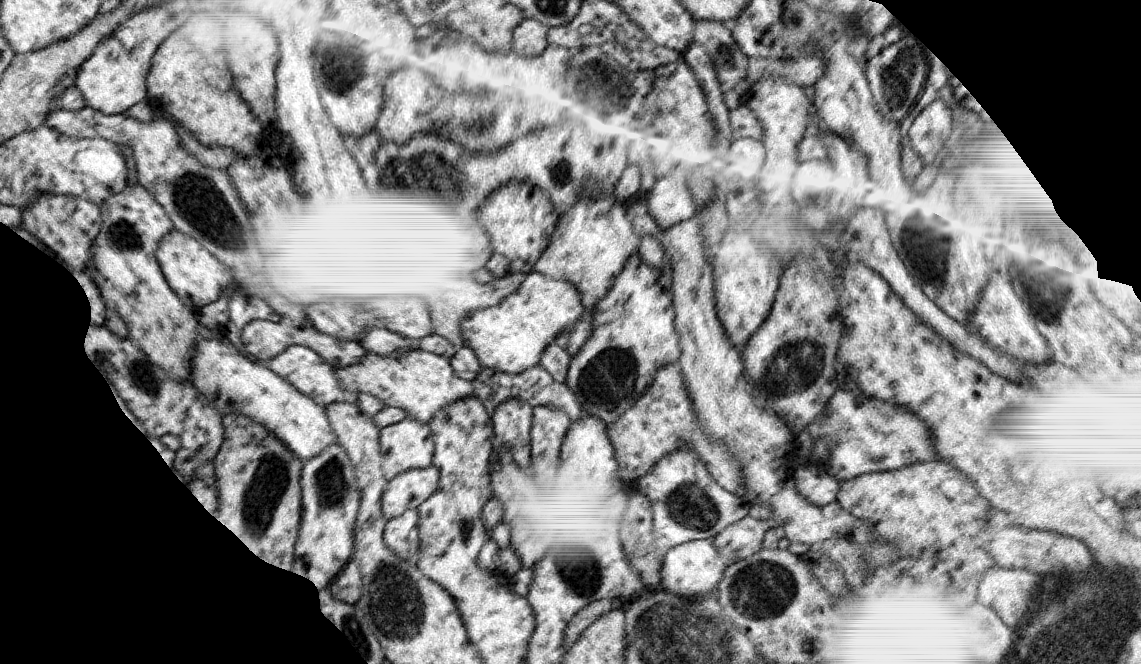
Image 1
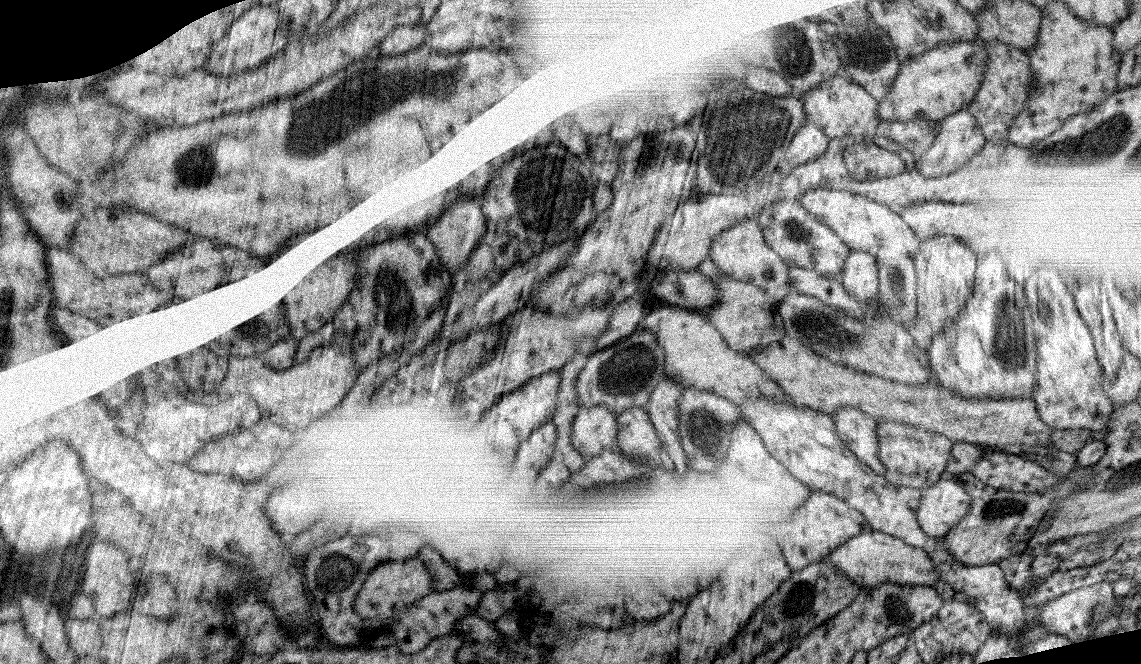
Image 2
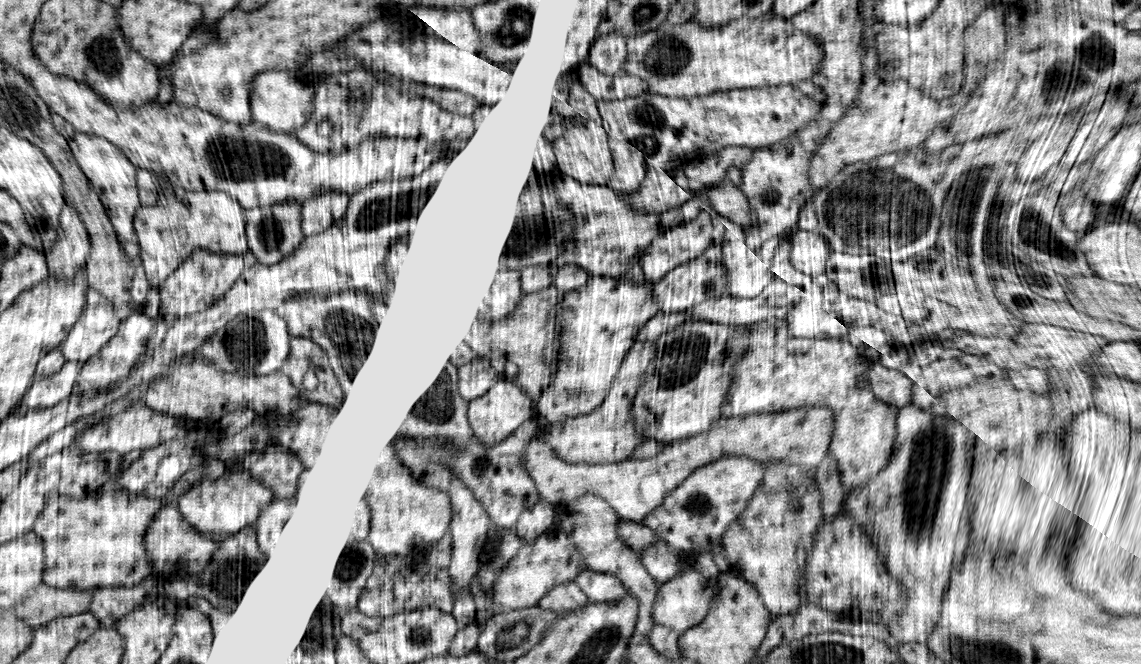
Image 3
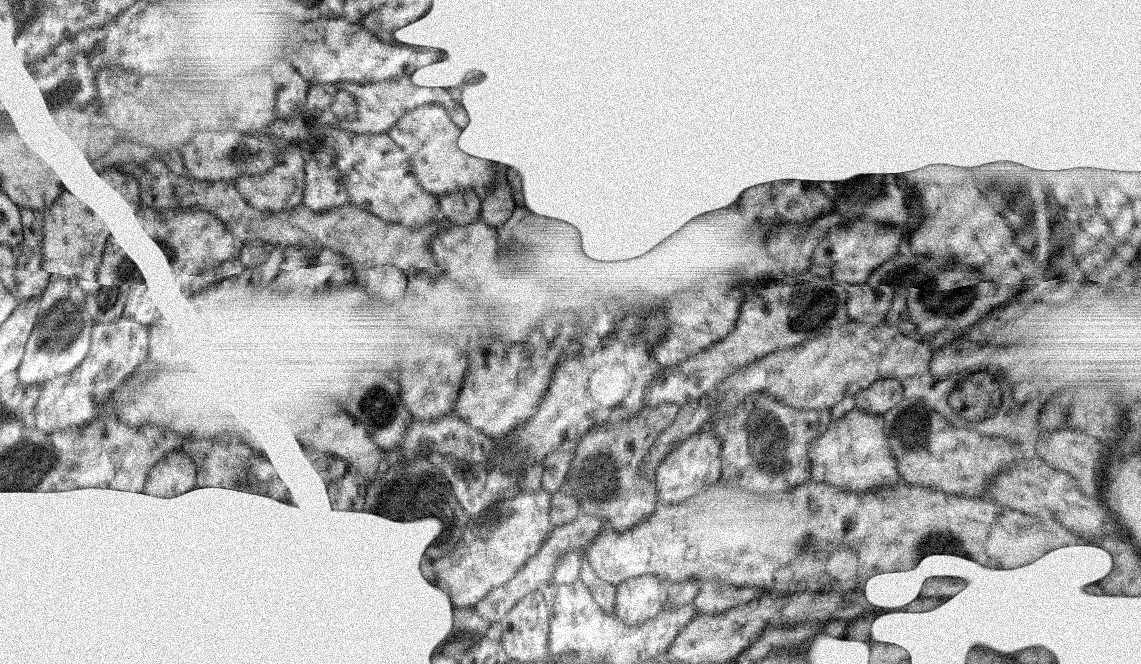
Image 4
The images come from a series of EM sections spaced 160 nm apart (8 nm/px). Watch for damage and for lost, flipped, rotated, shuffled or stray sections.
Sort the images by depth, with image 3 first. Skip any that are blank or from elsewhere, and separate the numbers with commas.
3, 1, 4, 2

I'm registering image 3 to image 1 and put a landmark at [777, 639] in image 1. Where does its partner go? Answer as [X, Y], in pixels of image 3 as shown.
[918, 261]

